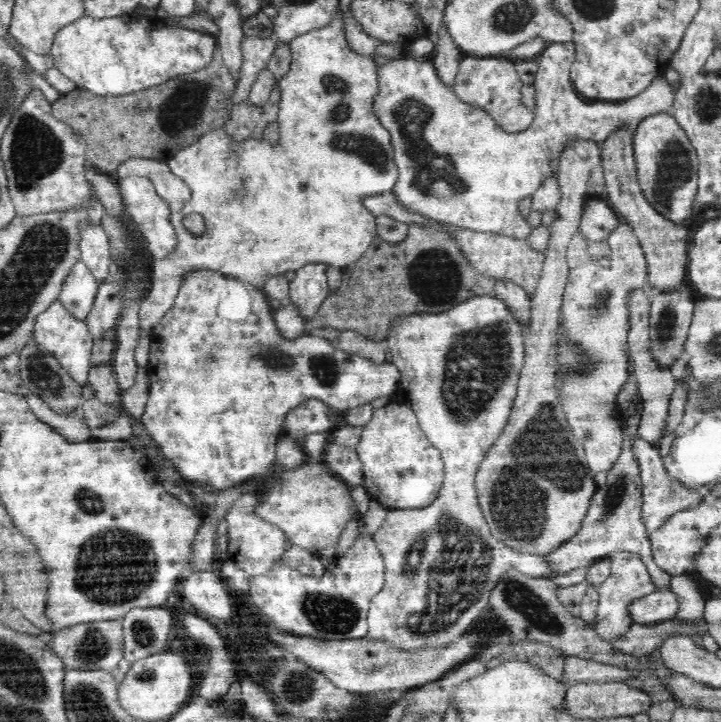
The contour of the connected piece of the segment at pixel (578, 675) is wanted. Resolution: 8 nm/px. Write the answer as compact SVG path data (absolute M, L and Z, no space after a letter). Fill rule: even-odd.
M567 656L564 659L564 673L560 682L567 691L580 682L625 682L633 677L627 668L621 666L602 664L579 656Z

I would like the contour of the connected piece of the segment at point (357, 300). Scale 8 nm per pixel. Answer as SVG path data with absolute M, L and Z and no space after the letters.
M410 224L406 239L398 244L386 242L379 235L368 250L356 261L343 268L343 279L337 292L330 292L321 309L308 323L310 327L332 327L358 331L373 341L384 341L391 324L400 315L411 313L443 313L454 308L468 297L492 295L496 280L482 276L465 257L456 239L446 231L426 229L426 226Z

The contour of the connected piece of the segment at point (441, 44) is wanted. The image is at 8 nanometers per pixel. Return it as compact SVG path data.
M443 22L436 34L438 35L438 42L436 42L434 58L431 61L436 67L440 80L446 86L453 88L454 78L458 74L458 64L464 57L464 53L445 29Z

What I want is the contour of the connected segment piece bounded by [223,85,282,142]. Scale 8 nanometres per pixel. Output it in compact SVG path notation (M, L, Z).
M276 85L265 106L255 106L249 100L236 104L232 108L230 121L223 130L238 142L244 142L248 138L264 140L264 130L277 122L281 96L280 88Z

